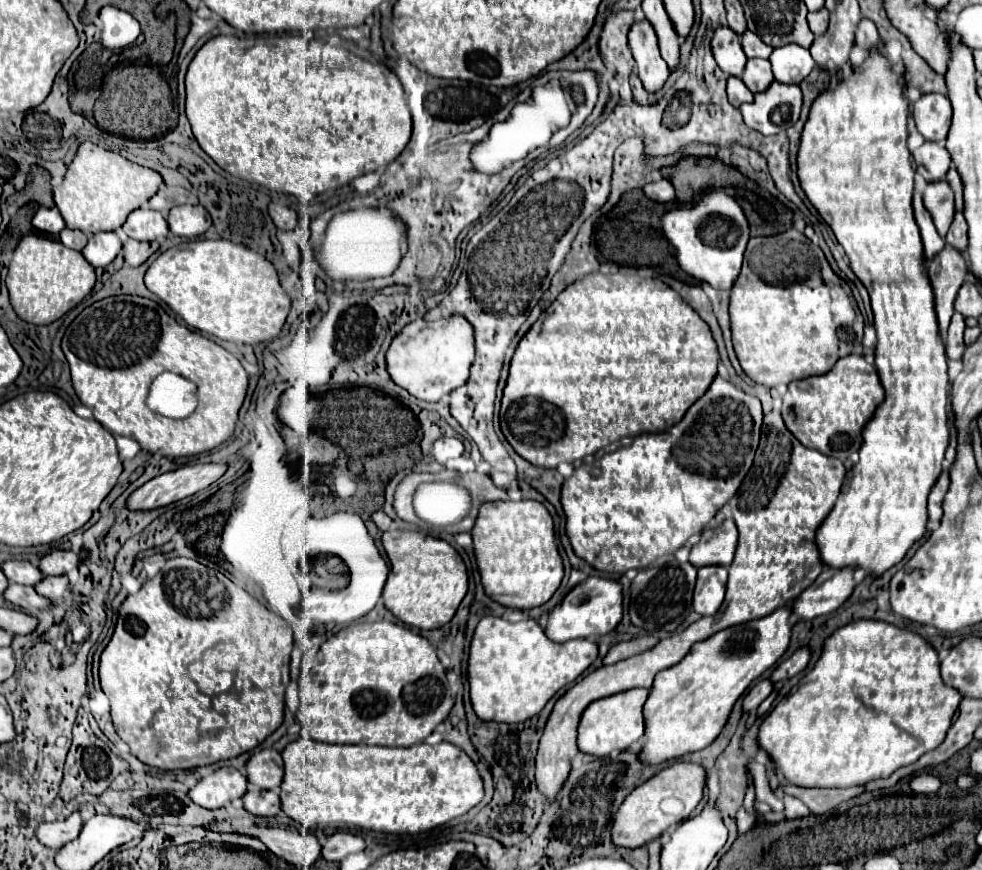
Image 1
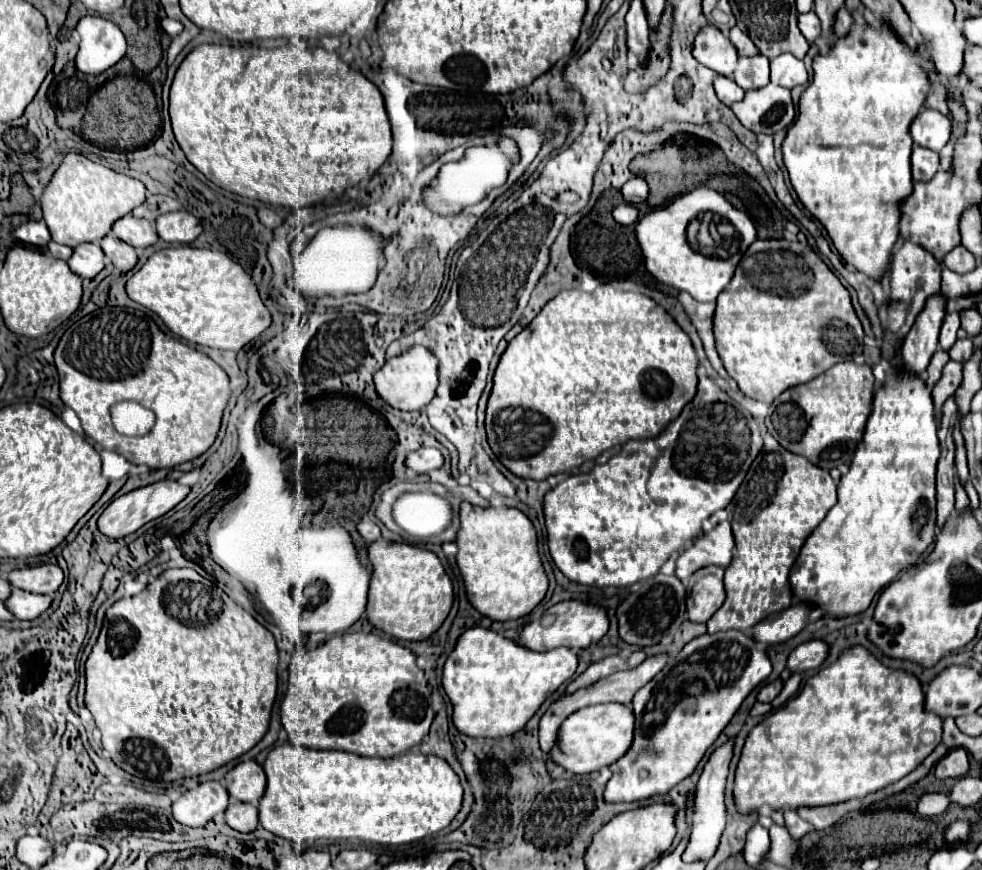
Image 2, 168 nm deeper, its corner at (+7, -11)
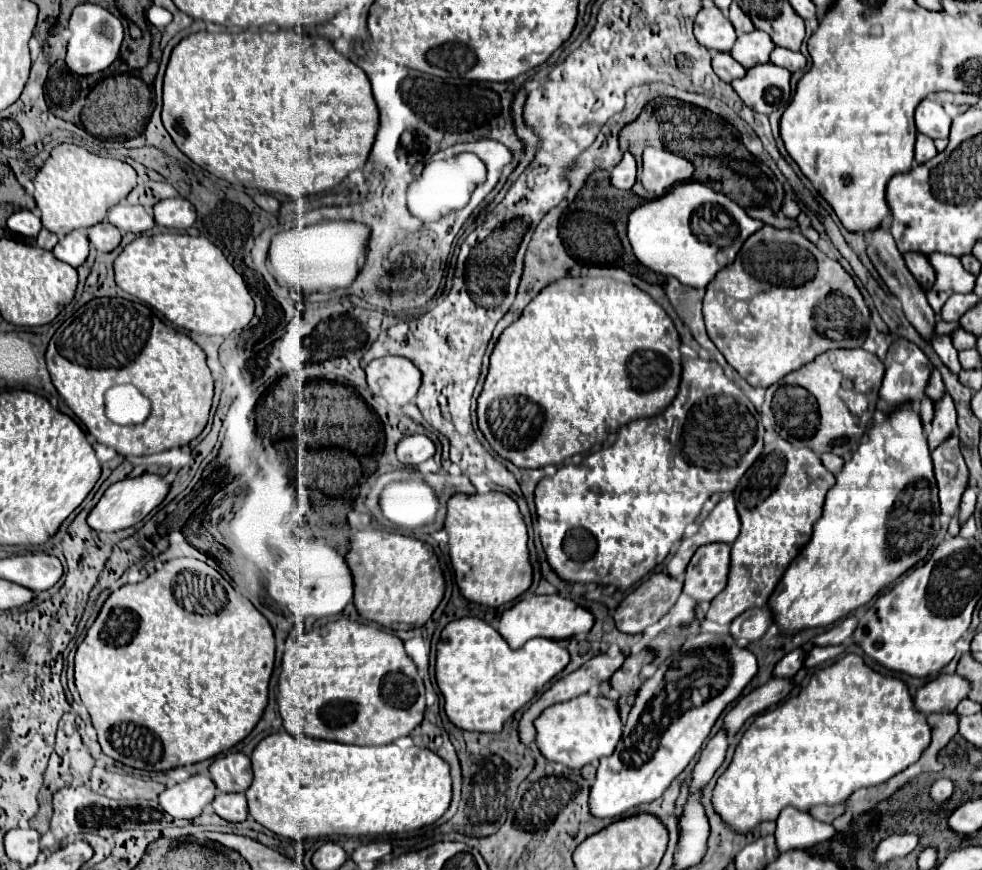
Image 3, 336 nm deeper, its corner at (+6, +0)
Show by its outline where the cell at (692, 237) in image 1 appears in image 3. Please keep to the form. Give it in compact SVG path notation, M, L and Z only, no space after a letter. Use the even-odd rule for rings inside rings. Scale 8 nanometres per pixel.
M685 182L661 198L637 206L629 214L627 236L637 260L643 266L663 276L675 276L685 286L705 288L719 270L735 260L743 242L763 226L765 222L751 218L745 208L741 208L723 192L715 192L701 182ZM697 208L709 208L709 218L703 216L703 220L713 222L713 232L705 230L699 236L693 232L691 216L697 212Z

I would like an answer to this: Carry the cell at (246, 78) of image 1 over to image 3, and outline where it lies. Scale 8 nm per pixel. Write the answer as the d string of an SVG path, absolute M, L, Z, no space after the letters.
M279 30L279 32L239 32L239 34L211 34L197 32L189 38L183 38L171 54L165 82L163 82L163 124L167 132L173 136L177 148L189 156L195 164L205 168L207 172L223 178L231 184L243 184L247 188L263 190L263 192L279 192L287 194L295 200L305 198L309 194L317 194L321 190L329 190L337 186L349 172L365 166L369 152L375 144L375 134L379 128L379 108L371 92L371 82L367 74L355 66L349 58L339 54L327 38L321 36L303 36L297 30Z

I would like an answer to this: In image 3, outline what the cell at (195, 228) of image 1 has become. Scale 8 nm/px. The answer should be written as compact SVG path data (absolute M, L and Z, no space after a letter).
M167 198L155 204L155 222L175 230L187 230L197 218L195 206L185 198Z

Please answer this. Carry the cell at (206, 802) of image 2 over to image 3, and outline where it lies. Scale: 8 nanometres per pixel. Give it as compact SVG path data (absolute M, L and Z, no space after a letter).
M195 774L185 782L179 782L171 788L167 788L161 796L159 802L167 814L173 818L197 818L207 804L213 802L217 792L215 782L211 782L211 776Z

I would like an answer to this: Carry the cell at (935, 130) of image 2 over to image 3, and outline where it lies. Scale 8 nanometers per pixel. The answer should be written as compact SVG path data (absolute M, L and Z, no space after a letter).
M925 98L915 110L915 124L921 134L933 140L947 138L951 128L951 116L943 110L939 102L931 102Z

